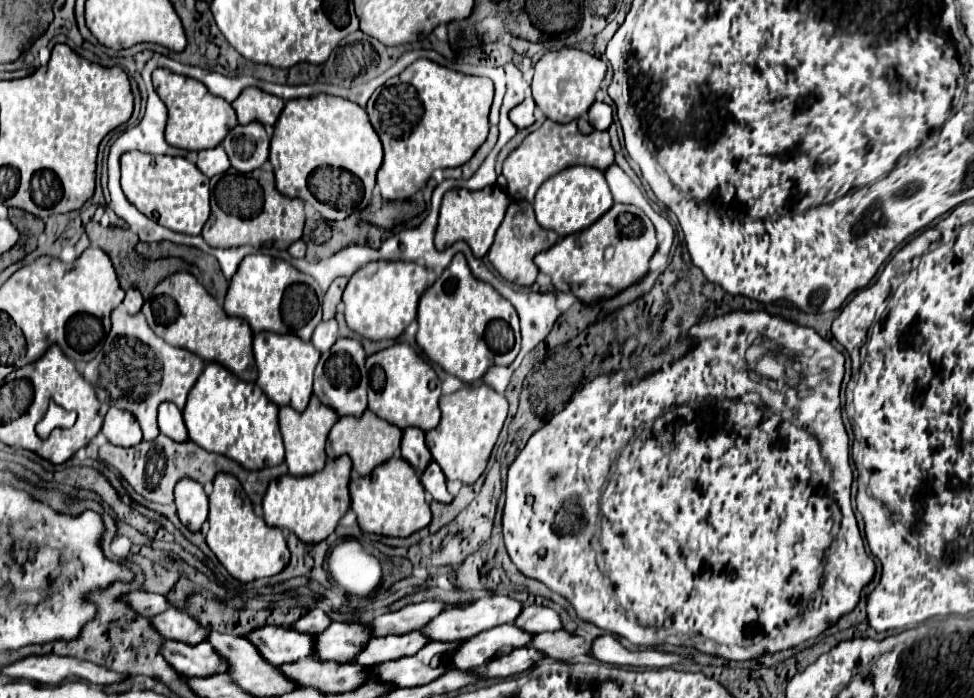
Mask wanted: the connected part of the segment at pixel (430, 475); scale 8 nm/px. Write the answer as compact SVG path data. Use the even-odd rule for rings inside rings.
M434 460L422 472L422 478L420 480L422 480L422 486L426 488L426 492L430 492L434 500L444 502L444 504L448 504L448 502L454 500L454 496L446 490L446 476L444 476L442 468Z

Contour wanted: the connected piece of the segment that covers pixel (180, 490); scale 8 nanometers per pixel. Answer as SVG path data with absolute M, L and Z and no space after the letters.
M182 478L176 484L174 496L176 496L180 522L188 530L198 532L208 518L208 496L206 496L202 484L198 484L192 478Z

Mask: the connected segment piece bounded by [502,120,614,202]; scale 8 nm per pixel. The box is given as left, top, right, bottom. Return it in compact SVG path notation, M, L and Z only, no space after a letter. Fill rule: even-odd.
M546 120L538 130L528 134L524 142L508 154L502 166L502 174L506 178L506 192L512 200L534 200L536 190L544 180L550 176L558 174L560 170L576 164L592 166L598 170L606 170L614 162L614 150L610 146L608 132L592 132L592 134L582 134L576 126L576 122L570 124L558 124L552 120Z

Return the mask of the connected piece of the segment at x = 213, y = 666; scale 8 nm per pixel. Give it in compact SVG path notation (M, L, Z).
M166 640L166 648L162 648L162 652L166 652L166 660L170 660L170 664L174 664L174 668L182 672L182 676L208 678L216 674L226 674L230 670L226 658L222 660L212 644L190 646L176 640Z

